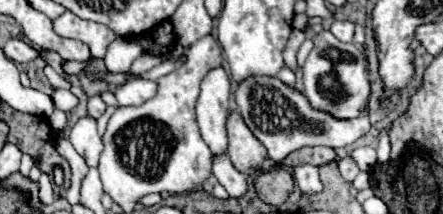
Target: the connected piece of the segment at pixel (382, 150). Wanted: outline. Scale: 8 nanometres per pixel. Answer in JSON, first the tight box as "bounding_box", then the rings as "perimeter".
{"bounding_box":[378,128,390,164],"perimeter":[[[382,128],[380,130],[380,144],[378,144],[378,162],[386,164],[390,160],[390,138],[388,138],[388,130]]]}

